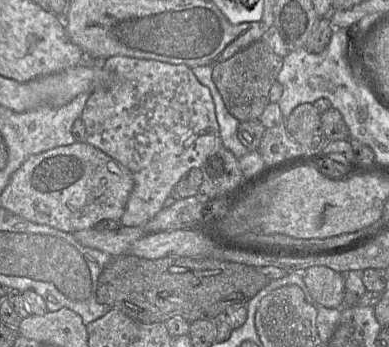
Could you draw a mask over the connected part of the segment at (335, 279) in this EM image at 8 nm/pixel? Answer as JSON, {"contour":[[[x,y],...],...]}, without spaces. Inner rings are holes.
{"contour":[[[311,266],[298,272],[318,306],[342,308],[344,306],[344,274],[326,266]]]}

